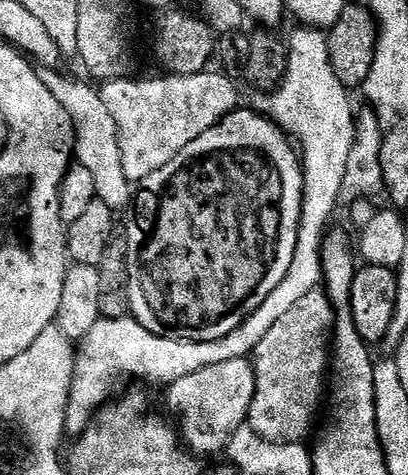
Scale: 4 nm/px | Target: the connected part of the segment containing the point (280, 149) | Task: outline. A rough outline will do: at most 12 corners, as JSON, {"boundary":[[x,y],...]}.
{"boundary":[[233,110],[138,183],[131,317],[234,332],[282,284],[297,147]]}

